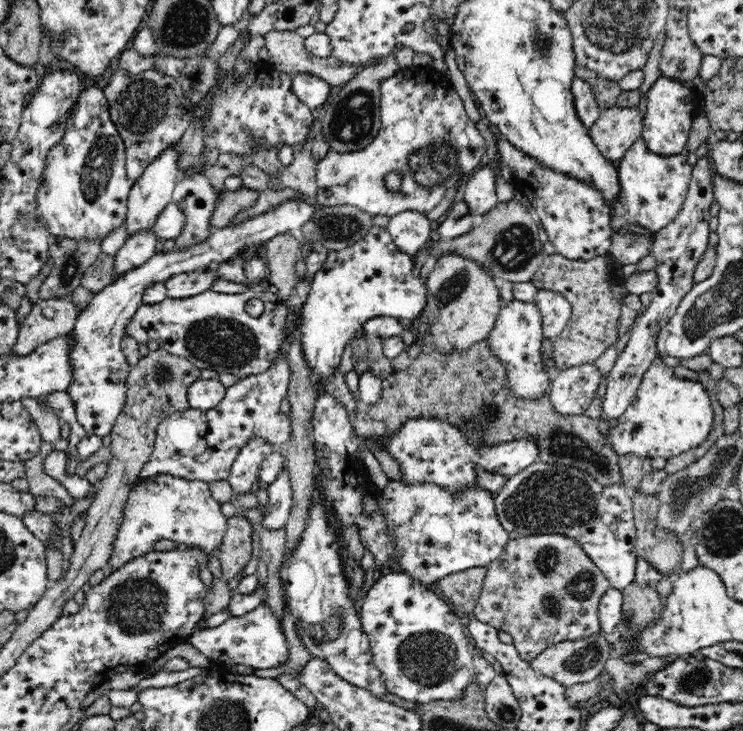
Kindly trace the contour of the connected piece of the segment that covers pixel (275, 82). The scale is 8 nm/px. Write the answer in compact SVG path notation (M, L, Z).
M272 73L269 86L264 86L254 77L233 82L228 74L222 82L222 90L216 92L212 110L204 122L207 162L216 164L222 152L236 152L248 160L254 139L262 139L264 145L276 150L280 142L294 146L306 141L312 126L311 111L291 90L291 75L288 73Z

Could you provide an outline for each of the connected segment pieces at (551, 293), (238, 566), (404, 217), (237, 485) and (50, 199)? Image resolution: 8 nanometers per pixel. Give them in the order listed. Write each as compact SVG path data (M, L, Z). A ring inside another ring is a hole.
M540 289L534 303L542 313L543 335L552 340L566 328L572 316L572 303L554 289Z
M229 518L221 544L216 547L215 557L221 562L223 579L229 580L242 571L252 556L250 540L252 525L245 518Z
M406 210L392 216L386 229L398 252L415 260L430 243L430 232L432 232L430 223L426 215Z
M255 439L253 442L247 443L247 446L238 452L227 478L233 490L233 502L236 506L239 506L238 494L244 496L257 488L262 462L273 452L274 447L262 439Z
M90 86L80 94L62 140L46 158L42 184L38 188L38 210L50 234L102 239L122 225L131 191L127 178L125 146L110 120L108 101L102 88Z

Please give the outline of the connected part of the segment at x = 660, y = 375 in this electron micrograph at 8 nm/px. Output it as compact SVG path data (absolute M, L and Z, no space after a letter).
M655 359L651 368L644 374L640 389L633 404L612 424L612 434L607 440L614 446L619 455L635 454L636 456L674 458L681 452L686 452L701 445L712 431L714 413L710 394L696 380L677 378L672 367L667 366L662 359Z

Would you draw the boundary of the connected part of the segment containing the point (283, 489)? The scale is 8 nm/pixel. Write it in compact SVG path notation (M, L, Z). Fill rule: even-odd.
M284 470L276 481L269 484L267 494L270 498L269 509L262 521L262 526L266 530L282 530L288 522L293 506L293 492L287 470Z

